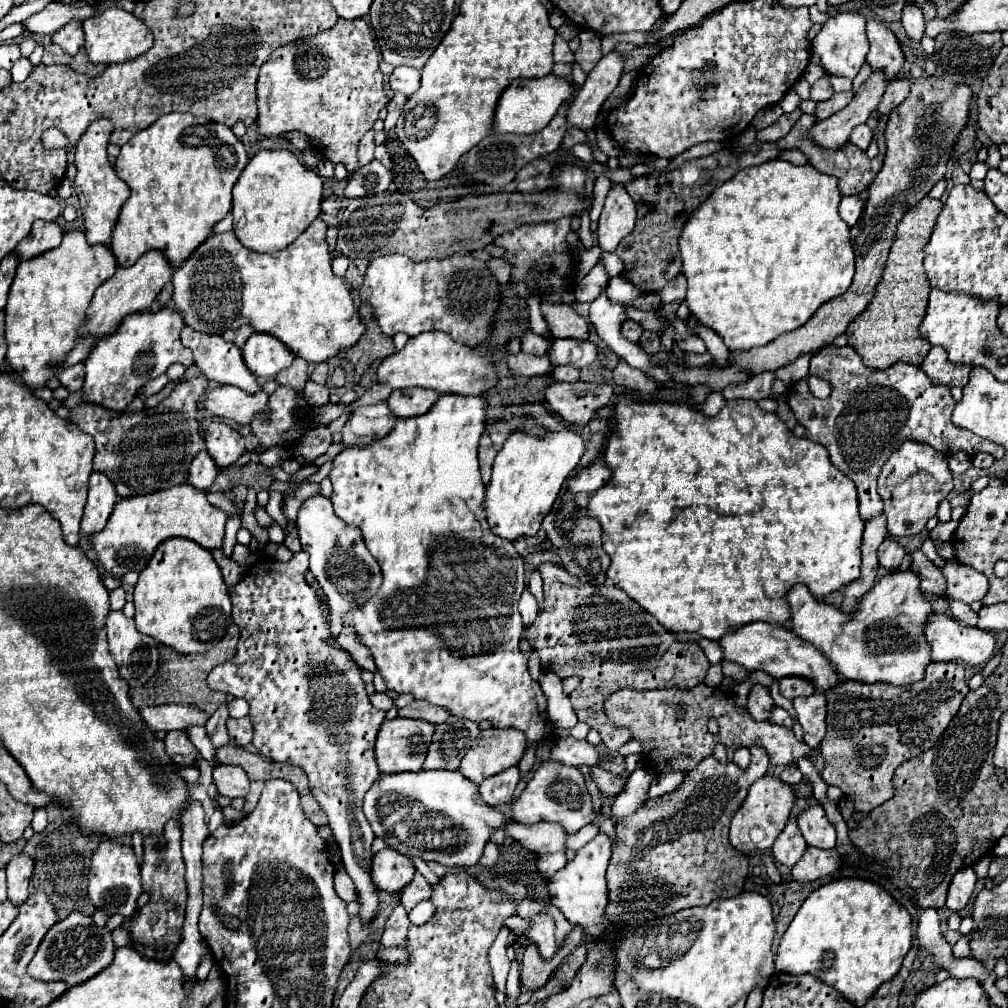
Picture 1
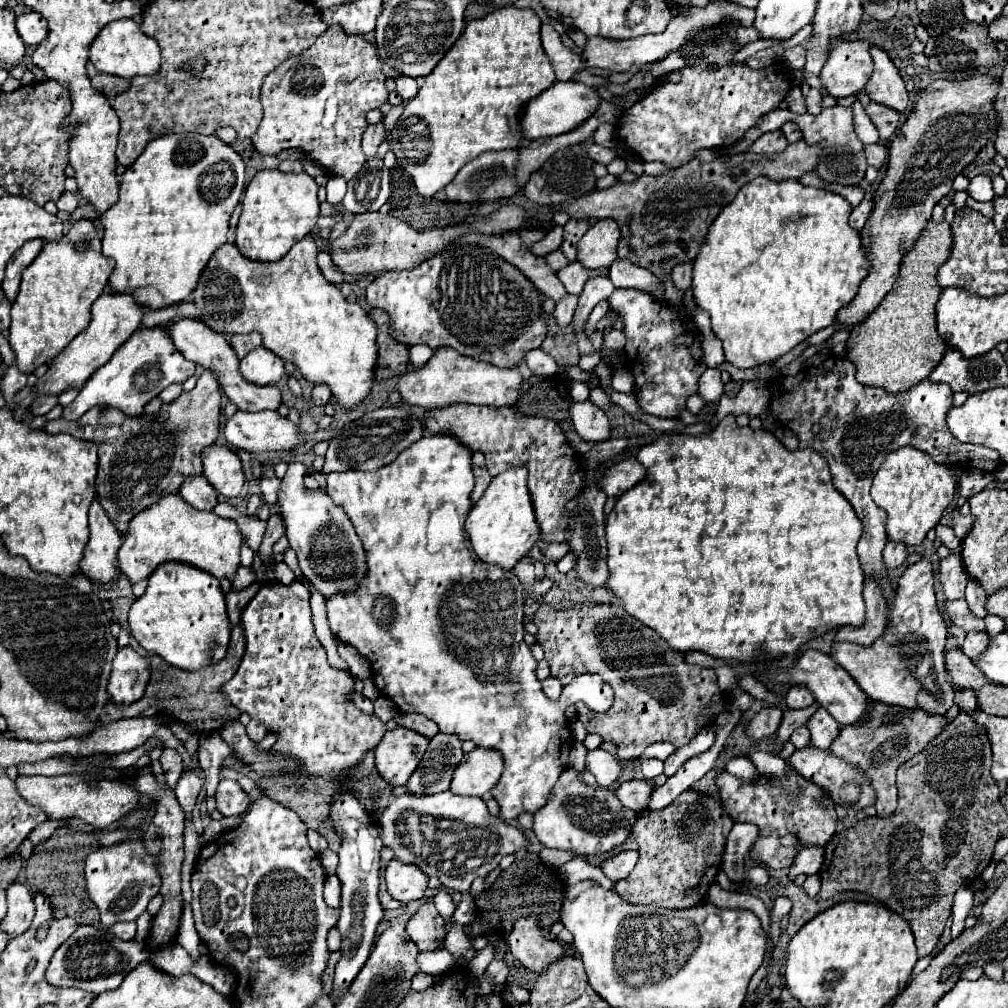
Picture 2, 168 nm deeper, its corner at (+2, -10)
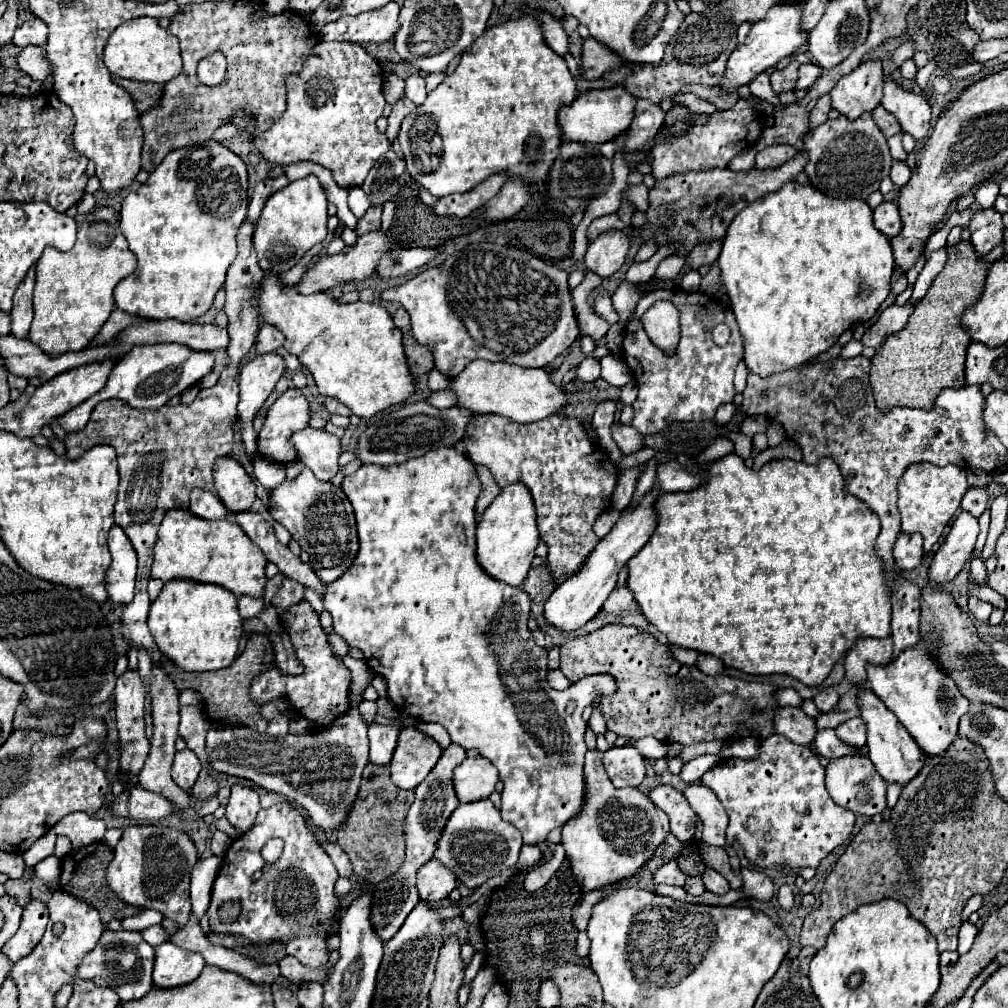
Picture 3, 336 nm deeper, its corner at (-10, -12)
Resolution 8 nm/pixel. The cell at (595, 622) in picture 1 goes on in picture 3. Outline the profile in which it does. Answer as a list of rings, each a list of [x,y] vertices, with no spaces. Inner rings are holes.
[[[606,625],[600,631],[594,631],[580,639],[568,639],[560,649],[560,671],[570,679],[578,681],[588,675],[608,673],[618,683],[618,693],[606,697],[604,717],[608,723],[608,731],[616,735],[642,739],[646,735],[656,737],[662,743],[680,743],[680,745],[694,745],[702,741],[736,741],[740,737],[770,737],[774,727],[774,715],[778,709],[774,683],[754,683],[754,681],[740,681],[728,675],[708,677],[696,667],[688,667],[672,659],[668,645],[662,645],[654,635],[646,635],[636,627],[622,627],[622,625]]]

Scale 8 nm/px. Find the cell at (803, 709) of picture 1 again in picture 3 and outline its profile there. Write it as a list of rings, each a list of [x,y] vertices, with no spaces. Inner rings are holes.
[[[860,717],[848,719],[840,727],[836,727],[836,735],[842,741],[854,745],[854,747],[864,747],[866,745],[866,725],[864,725],[864,721]]]

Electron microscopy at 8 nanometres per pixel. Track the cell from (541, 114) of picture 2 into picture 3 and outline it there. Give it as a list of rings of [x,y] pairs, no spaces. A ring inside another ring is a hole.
[[[624,87],[612,89],[594,89],[576,97],[570,107],[560,109],[560,127],[564,141],[582,141],[582,143],[606,143],[614,141],[620,133],[626,133],[634,117],[636,97],[630,95]]]

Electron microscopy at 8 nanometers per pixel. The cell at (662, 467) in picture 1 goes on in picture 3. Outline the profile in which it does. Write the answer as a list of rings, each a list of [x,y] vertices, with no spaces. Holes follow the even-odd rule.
[[[730,453],[716,463],[706,465],[708,479],[698,489],[688,493],[662,493],[658,499],[658,527],[656,533],[648,539],[648,543],[628,561],[628,583],[626,587],[634,593],[642,615],[662,631],[672,645],[694,649],[698,653],[718,657],[726,667],[738,669],[748,675],[772,675],[772,673],[786,673],[798,679],[804,685],[816,687],[826,681],[832,667],[854,647],[860,637],[890,637],[890,583],[886,581],[884,561],[876,555],[876,537],[880,533],[880,519],[866,503],[852,497],[846,491],[844,479],[840,469],[836,467],[834,459],[820,459],[812,467],[804,461],[780,459],[770,461],[762,469],[754,471],[744,465],[744,461]]]

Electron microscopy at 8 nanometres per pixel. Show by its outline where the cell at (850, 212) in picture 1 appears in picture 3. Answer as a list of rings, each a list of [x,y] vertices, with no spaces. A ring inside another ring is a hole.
[[[880,203],[874,209],[874,225],[878,231],[882,231],[888,239],[896,237],[902,231],[902,219],[898,215],[896,203]]]

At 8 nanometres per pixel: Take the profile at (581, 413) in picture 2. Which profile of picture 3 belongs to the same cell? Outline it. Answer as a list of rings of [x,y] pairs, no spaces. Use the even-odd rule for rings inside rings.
[[[614,423],[612,425],[612,435],[614,435],[614,441],[624,455],[630,455],[630,453],[636,453],[636,451],[644,449],[644,437],[630,425]]]

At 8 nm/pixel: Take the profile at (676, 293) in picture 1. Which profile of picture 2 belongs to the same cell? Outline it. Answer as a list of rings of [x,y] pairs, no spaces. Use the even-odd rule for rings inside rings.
[[[692,263],[676,265],[676,269],[672,269],[670,277],[672,277],[674,289],[678,289],[678,291],[684,293],[686,289],[690,289],[690,283],[692,283]]]

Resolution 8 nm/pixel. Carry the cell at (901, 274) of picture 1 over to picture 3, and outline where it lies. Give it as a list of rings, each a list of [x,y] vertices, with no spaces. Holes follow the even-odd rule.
[[[960,241],[948,249],[948,263],[934,279],[926,297],[916,305],[906,327],[890,335],[872,359],[870,385],[874,389],[876,407],[888,411],[894,407],[932,409],[938,393],[946,387],[964,387],[964,361],[970,345],[970,335],[960,325],[960,315],[974,305],[982,291],[988,273],[987,264],[978,261],[976,251],[968,241]]]

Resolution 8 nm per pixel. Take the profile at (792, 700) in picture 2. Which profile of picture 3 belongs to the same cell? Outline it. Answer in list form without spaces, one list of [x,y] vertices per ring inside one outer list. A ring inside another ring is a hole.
[[[828,687],[828,689],[820,691],[820,693],[814,697],[816,707],[818,707],[820,711],[824,711],[824,713],[832,711],[832,709],[838,705],[838,701],[840,701],[840,695],[838,695],[838,691],[836,691],[834,687]]]

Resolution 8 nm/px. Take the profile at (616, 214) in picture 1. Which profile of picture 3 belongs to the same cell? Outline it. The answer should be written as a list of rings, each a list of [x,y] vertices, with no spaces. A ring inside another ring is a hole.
[[[606,231],[588,245],[584,265],[588,271],[606,279],[624,265],[628,249],[630,249],[630,241],[626,233]]]

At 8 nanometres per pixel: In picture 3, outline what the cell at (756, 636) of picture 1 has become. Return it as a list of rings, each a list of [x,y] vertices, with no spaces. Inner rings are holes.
[[[864,689],[864,695],[860,695],[860,707],[864,707],[862,719],[868,727],[866,747],[868,747],[870,761],[874,763],[876,771],[884,777],[886,783],[906,785],[924,767],[924,753],[920,751],[920,747],[916,747],[916,741],[908,735],[908,731],[896,719],[896,715],[892,715],[892,711],[888,711],[888,707],[870,689]]]

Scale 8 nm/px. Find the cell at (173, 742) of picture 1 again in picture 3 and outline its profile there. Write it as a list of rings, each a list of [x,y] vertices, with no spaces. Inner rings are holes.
[[[182,749],[176,753],[174,757],[174,763],[172,763],[172,779],[176,781],[176,785],[184,791],[190,791],[192,785],[196,783],[196,777],[200,773],[202,765],[200,765],[200,759],[188,751],[188,749]]]

